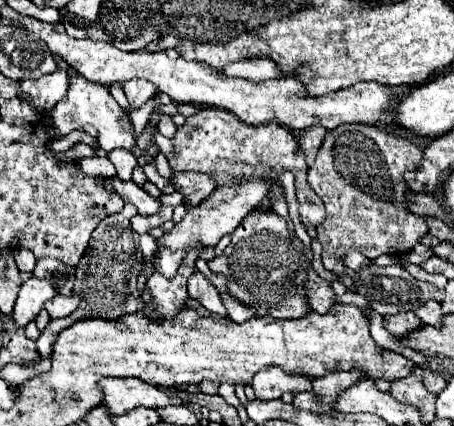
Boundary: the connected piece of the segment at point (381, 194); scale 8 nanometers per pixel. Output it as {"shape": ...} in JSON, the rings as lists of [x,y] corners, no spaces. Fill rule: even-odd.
{"shape":[[[342,124],[326,132],[316,162],[308,170],[308,184],[326,206],[326,220],[318,226],[318,240],[322,242],[322,264],[326,270],[344,276],[346,274],[344,258],[350,250],[358,250],[372,260],[382,254],[404,256],[414,248],[414,244],[418,244],[428,234],[426,218],[416,216],[408,210],[406,196],[410,188],[404,180],[404,172],[416,170],[420,166],[420,160],[422,160],[420,146],[374,126]]]}

